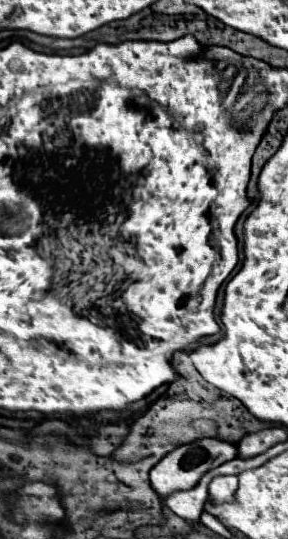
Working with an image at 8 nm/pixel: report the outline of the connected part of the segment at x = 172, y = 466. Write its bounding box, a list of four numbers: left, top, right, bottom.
[150,439,236,499]

